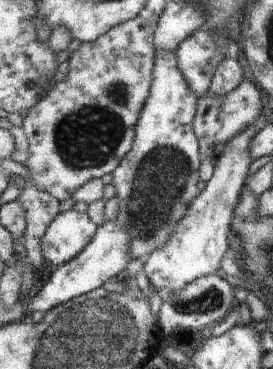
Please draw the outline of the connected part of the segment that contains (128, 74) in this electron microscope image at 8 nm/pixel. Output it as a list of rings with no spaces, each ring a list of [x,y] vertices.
[[[136,16],[115,25],[94,41],[81,43],[69,57],[67,78],[56,82],[23,118],[23,129],[30,143],[30,157],[24,158],[29,180],[36,191],[44,190],[59,202],[71,197],[91,179],[112,173],[130,151],[136,124],[148,97],[155,58],[155,28],[148,20]]]

